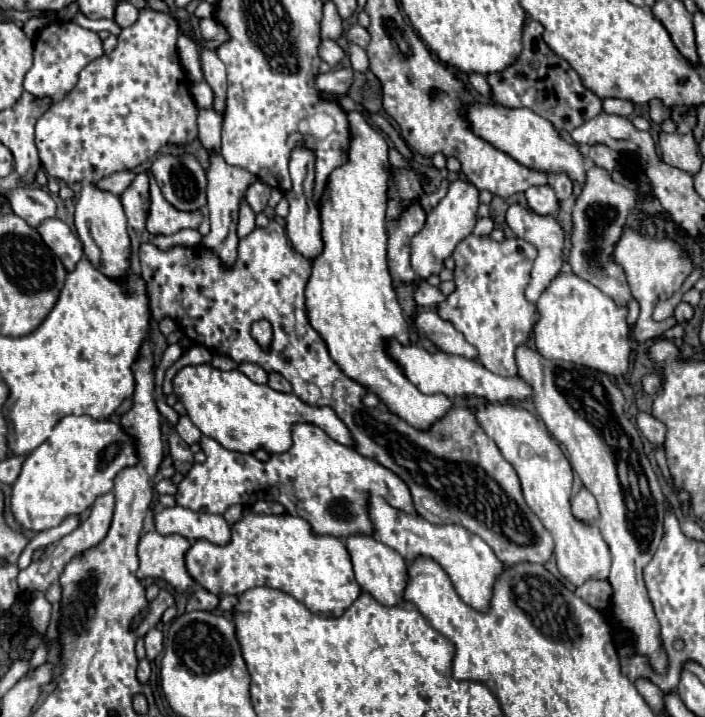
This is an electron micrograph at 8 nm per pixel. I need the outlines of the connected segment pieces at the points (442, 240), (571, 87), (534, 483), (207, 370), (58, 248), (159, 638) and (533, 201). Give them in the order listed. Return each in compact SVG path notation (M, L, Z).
M455 180L449 184L445 198L427 214L427 222L419 234L411 240L411 268L419 278L427 278L431 274L439 274L443 262L451 256L453 248L459 240L473 232L477 222L477 206L479 206L479 190L469 180Z
M527 16L519 58L505 70L485 76L491 86L491 100L505 108L531 108L535 114L551 120L555 128L571 132L579 124L601 114L601 98L581 84L577 72L543 42L541 34L543 26Z
M485 404L483 408L475 408L475 414L481 428L499 446L503 458L515 468L527 506L551 532L555 540L555 560L561 576L565 576L573 586L581 586L587 580L607 580L611 568L609 548L597 526L585 526L573 518L569 504L573 470L561 448L549 436L543 422L513 404Z
M201 364L201 366L187 366L183 368L175 378L173 378L173 390L179 396L179 400L183 402L183 406L187 408L187 414L191 418L191 422L209 438L217 440L223 448L233 450L233 452L243 452L243 454L253 454L255 450L265 450L267 454L281 454L287 452L287 448L291 448L291 426L295 424L315 424L319 428L323 428L335 442L343 444L343 446L351 446L355 448L355 440L349 432L349 428L343 424L343 420L339 420L339 416L335 416L335 412L327 406L319 408L319 406L309 406L303 404L295 394L283 394L277 392L265 384L255 384L251 382L243 372L239 370L231 370L231 372L221 372L211 368L209 364Z
M59 218L45 220L43 224L37 226L37 232L41 234L43 242L61 258L61 262L67 270L75 268L75 264L83 258L83 246L81 246L79 238Z
M151 628L145 636L145 650L147 650L147 660L153 662L155 656L163 650L163 634L157 628Z
M543 184L543 186L531 186L525 192L527 204L533 212L545 216L545 214L555 214L559 208L559 200L555 196L555 190L551 184Z

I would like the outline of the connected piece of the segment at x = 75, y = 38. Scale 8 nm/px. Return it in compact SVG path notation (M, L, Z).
M55 22L47 24L49 28L43 28L39 36L35 38L35 52L33 52L33 68L25 74L25 92L33 94L35 98L49 98L51 102L63 100L79 80L79 72L95 58L103 56L103 42L101 38L91 32L81 28L79 24L71 22Z

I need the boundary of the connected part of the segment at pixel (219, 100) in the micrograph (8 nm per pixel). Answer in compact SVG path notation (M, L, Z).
M201 48L201 64L203 64L203 76L205 82L213 90L213 108L215 112L225 112L225 94L227 94L227 80L225 80L225 66L215 56L215 50L203 50Z

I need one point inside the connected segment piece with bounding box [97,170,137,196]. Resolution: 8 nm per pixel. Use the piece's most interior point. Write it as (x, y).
(119, 182)

